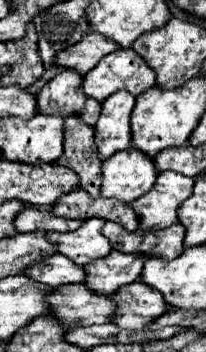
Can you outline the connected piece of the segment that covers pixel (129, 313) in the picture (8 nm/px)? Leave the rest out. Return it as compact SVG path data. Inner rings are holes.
M139 281L123 285L123 289L119 289L119 293L113 293L111 299L115 301L115 305L119 305L119 317L115 317L113 323L133 331L147 329L151 321L155 321L169 309L161 293Z

